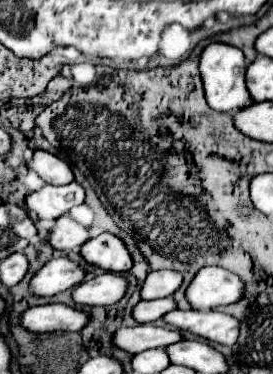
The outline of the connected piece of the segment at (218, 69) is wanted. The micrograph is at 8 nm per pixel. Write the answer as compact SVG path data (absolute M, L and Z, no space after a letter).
M209 43L199 57L199 73L205 87L207 103L225 113L235 113L237 109L251 103L249 91L245 87L245 55L241 49L227 43Z

